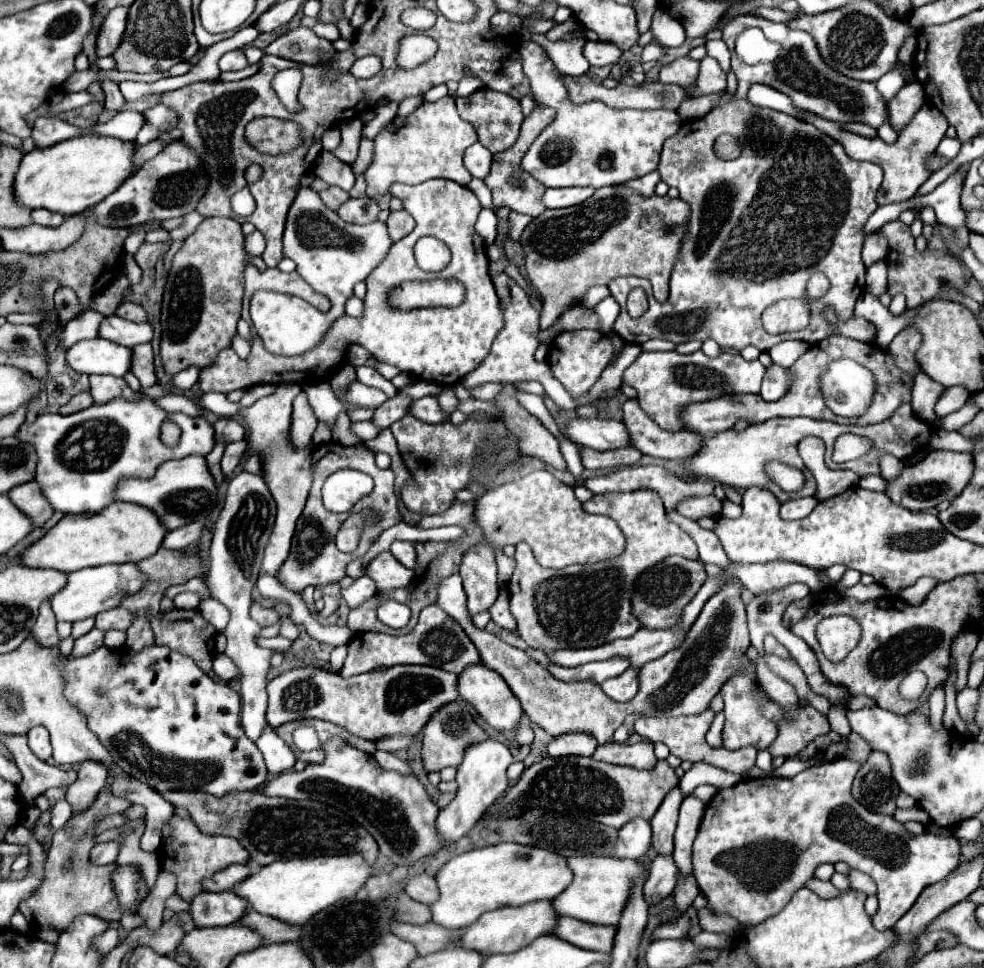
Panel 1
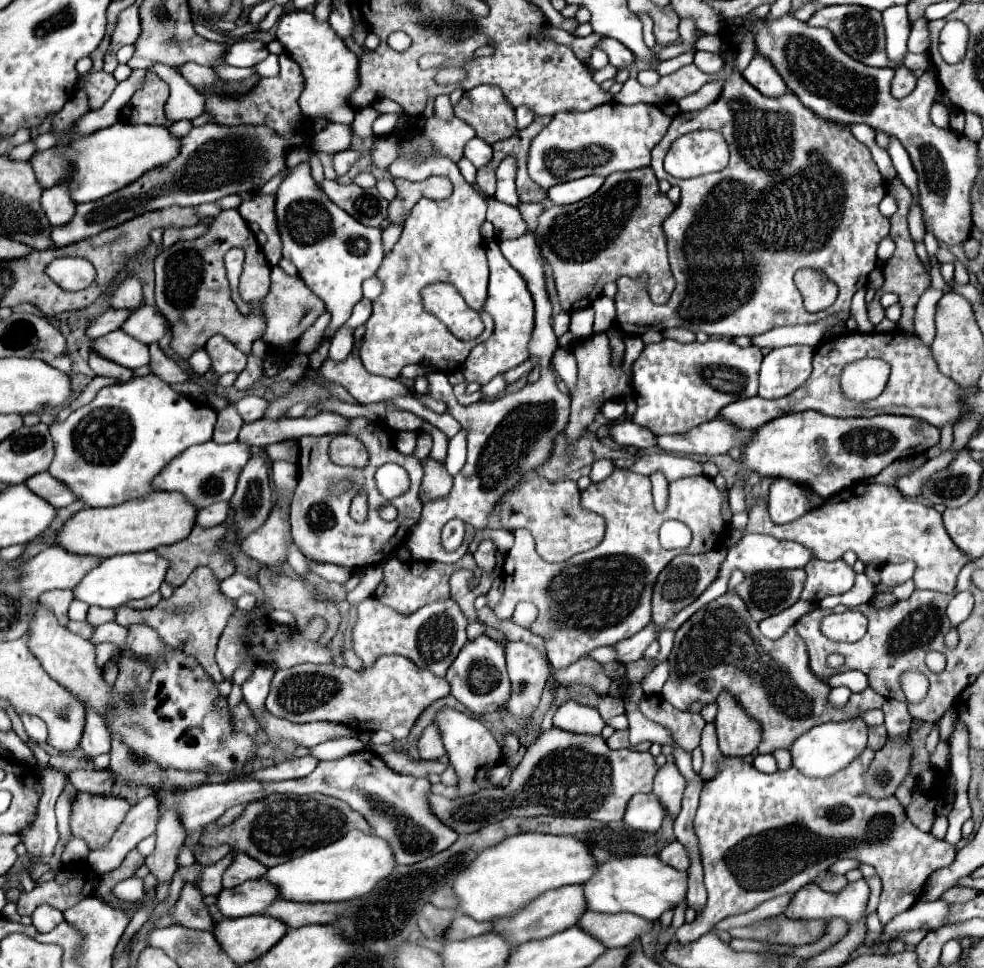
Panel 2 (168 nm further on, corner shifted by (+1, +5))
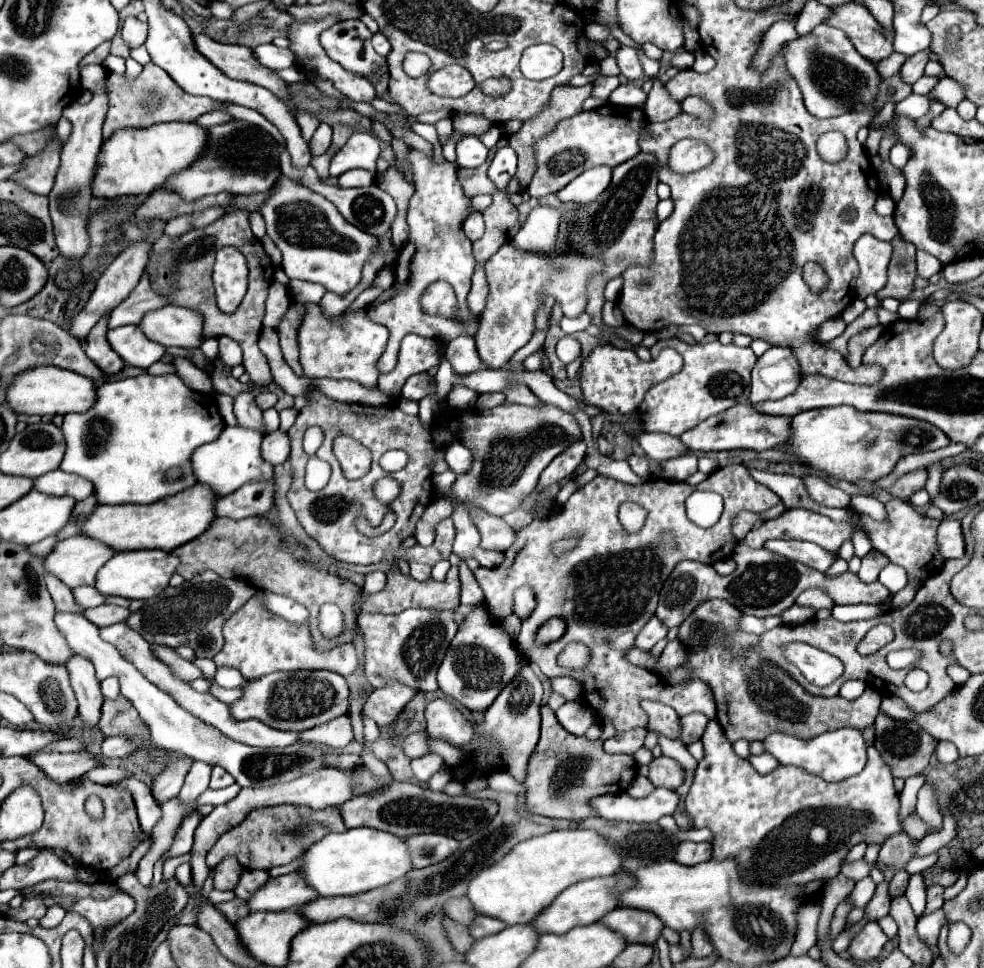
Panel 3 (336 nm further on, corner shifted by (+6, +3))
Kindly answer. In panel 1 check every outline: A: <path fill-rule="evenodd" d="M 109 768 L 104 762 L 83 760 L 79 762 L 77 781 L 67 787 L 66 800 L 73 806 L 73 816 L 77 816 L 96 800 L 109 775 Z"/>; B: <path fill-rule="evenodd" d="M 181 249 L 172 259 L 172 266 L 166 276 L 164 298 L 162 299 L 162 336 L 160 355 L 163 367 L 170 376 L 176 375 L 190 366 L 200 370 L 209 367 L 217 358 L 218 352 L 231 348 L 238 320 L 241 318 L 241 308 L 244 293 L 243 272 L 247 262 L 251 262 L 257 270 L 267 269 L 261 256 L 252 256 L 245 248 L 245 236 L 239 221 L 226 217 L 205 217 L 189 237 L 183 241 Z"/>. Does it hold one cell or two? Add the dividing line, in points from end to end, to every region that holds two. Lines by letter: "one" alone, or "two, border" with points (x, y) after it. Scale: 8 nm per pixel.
A: one
B: one

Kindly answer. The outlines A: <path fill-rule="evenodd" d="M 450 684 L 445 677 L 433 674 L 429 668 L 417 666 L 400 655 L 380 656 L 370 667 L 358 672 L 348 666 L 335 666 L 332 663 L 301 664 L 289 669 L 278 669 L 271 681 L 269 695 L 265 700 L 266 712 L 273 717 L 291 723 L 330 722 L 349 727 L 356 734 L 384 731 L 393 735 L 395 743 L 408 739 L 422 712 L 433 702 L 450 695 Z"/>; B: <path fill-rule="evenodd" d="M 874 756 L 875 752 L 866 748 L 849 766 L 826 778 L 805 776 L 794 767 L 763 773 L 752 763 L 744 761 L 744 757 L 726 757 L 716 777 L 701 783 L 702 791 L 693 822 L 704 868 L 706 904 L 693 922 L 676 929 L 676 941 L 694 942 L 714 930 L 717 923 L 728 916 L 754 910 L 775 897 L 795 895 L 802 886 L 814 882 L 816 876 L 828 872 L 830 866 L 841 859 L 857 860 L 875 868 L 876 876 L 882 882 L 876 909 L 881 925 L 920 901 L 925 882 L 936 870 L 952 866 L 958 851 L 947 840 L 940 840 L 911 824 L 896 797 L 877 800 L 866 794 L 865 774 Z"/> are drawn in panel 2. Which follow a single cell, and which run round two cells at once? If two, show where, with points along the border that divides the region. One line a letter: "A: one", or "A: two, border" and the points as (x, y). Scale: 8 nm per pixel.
A: one
B: one

